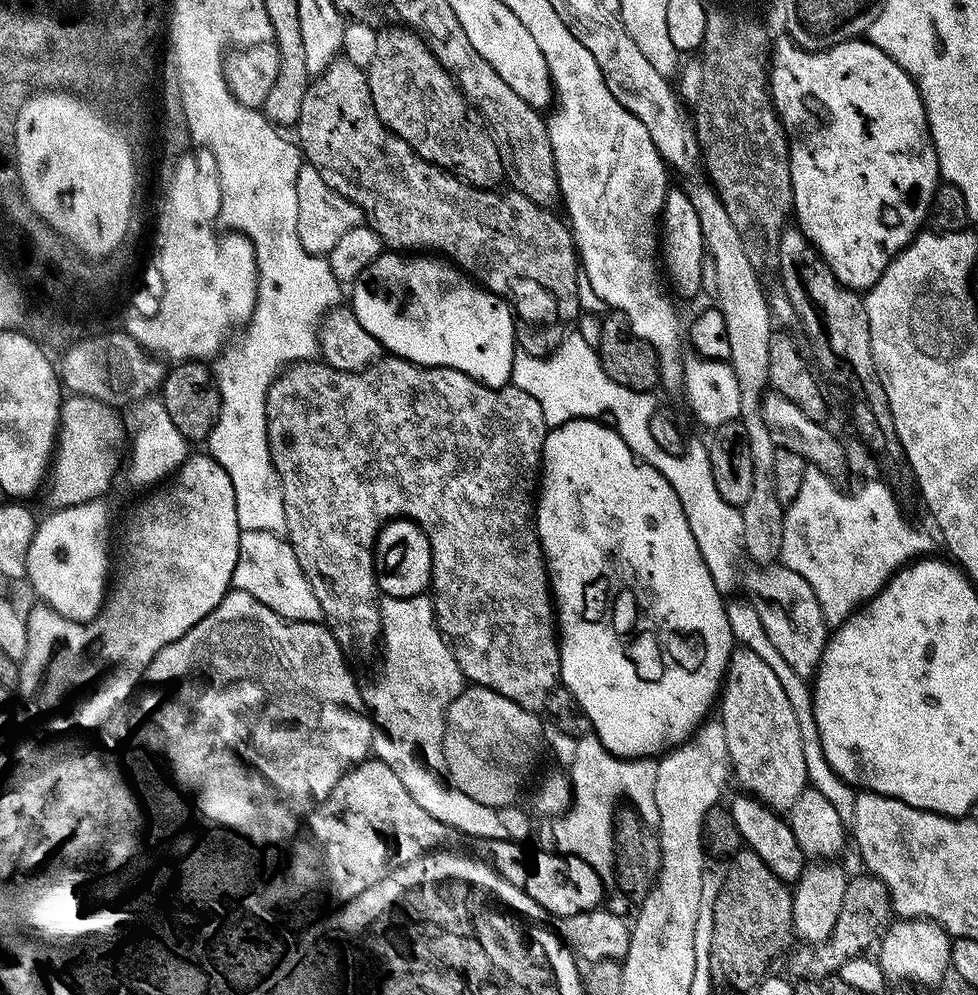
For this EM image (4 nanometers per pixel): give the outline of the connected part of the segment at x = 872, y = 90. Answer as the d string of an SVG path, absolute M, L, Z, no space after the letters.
M782 36L777 43L775 41L770 48L768 91L772 98L772 106L780 117L780 123L784 125L784 135L788 138L788 161L792 175L792 207L795 223L804 233L804 237L820 252L821 258L827 262L830 270L834 270L838 282L857 290L872 288L874 282L882 278L886 266L892 259L906 245L911 244L925 227L924 219L928 216L928 207L936 196L936 183L941 183L942 180L938 154L932 141L932 134L928 131L928 119L920 91L916 89L916 84L910 78L910 74L906 74L906 70L902 70L902 66L898 66L898 62L891 60L882 49L874 46L871 39L847 40L821 52L807 52L786 36Z

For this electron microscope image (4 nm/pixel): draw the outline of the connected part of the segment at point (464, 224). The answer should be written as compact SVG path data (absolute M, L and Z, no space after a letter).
M337 58L327 70L320 73L309 83L302 98L301 116L299 123L296 124L294 132L300 135L298 139L298 147L302 153L303 159L314 166L314 170L318 170L318 174L322 174L322 182L326 182L326 186L330 186L330 190L334 190L338 194L342 194L350 202L354 202L359 206L364 214L365 221L380 235L380 240L392 250L399 250L404 254L439 254L441 257L447 258L461 272L467 274L481 288L488 289L496 296L501 296L508 307L512 309L512 314L516 322L516 339L519 347L523 351L530 353L531 356L546 356L549 352L554 352L560 345L564 337L569 335L572 323L576 320L576 315L581 315L579 304L578 285L578 253L576 250L576 242L572 238L571 227L563 219L559 220L555 216L555 211L542 208L539 204L530 202L530 198L526 198L523 192L519 190L511 190L512 192L502 192L503 190L488 191L482 188L476 188L474 185L464 183L451 172L445 172L439 168L437 164L431 164L429 160L424 160L417 154L405 140L398 138L392 131L381 122L378 114L374 110L374 102L370 98L370 86L365 71L354 65L353 62L345 58Z

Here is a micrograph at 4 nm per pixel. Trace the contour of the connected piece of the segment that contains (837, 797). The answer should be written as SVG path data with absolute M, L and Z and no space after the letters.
M729 599L726 603L726 616L730 622L732 639L737 645L746 646L750 650L754 650L754 654L758 654L758 658L762 658L762 662L766 662L766 666L770 666L770 670L774 670L774 674L778 674L778 682L782 682L782 690L786 690L786 698L790 698L790 706L794 706L794 714L798 718L798 726L802 730L802 738L804 739L802 754L806 754L808 783L838 810L840 819L850 822L854 818L854 802L856 801L857 789L840 777L832 769L830 762L827 761L822 742L820 741L818 722L814 718L812 688L809 681L805 677L794 674L790 662L786 662L786 658L782 658L782 654L778 654L778 649L774 646L774 642L770 642L770 634L766 634L766 626L762 626L762 618L758 616L758 610L754 610L751 599L743 599Z

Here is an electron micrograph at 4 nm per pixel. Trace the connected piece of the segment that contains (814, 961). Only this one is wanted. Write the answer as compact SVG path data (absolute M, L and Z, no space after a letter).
M853 875L849 879L837 925L828 940L815 946L800 946L800 949L797 947L791 953L794 975L800 976L799 978L828 978L839 973L846 961L867 953L867 948L872 948L891 926L894 921L892 895L878 877L863 875Z

